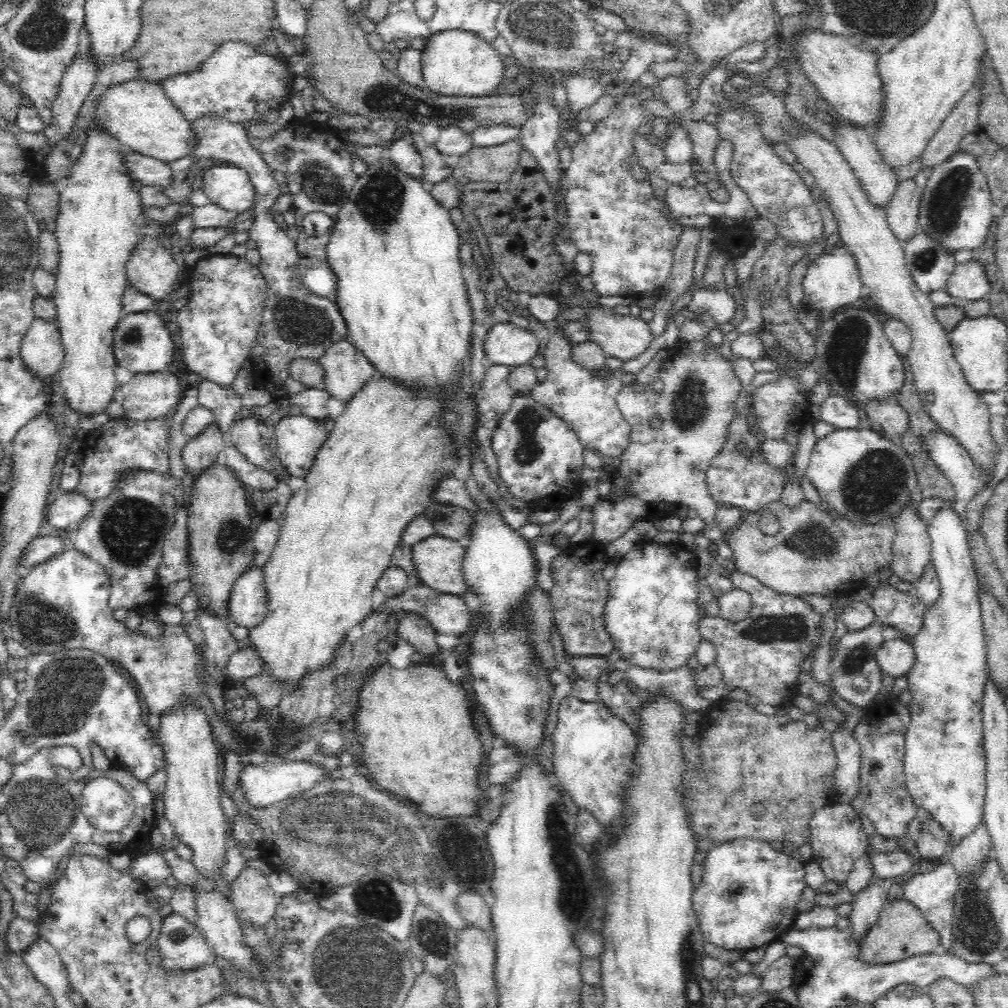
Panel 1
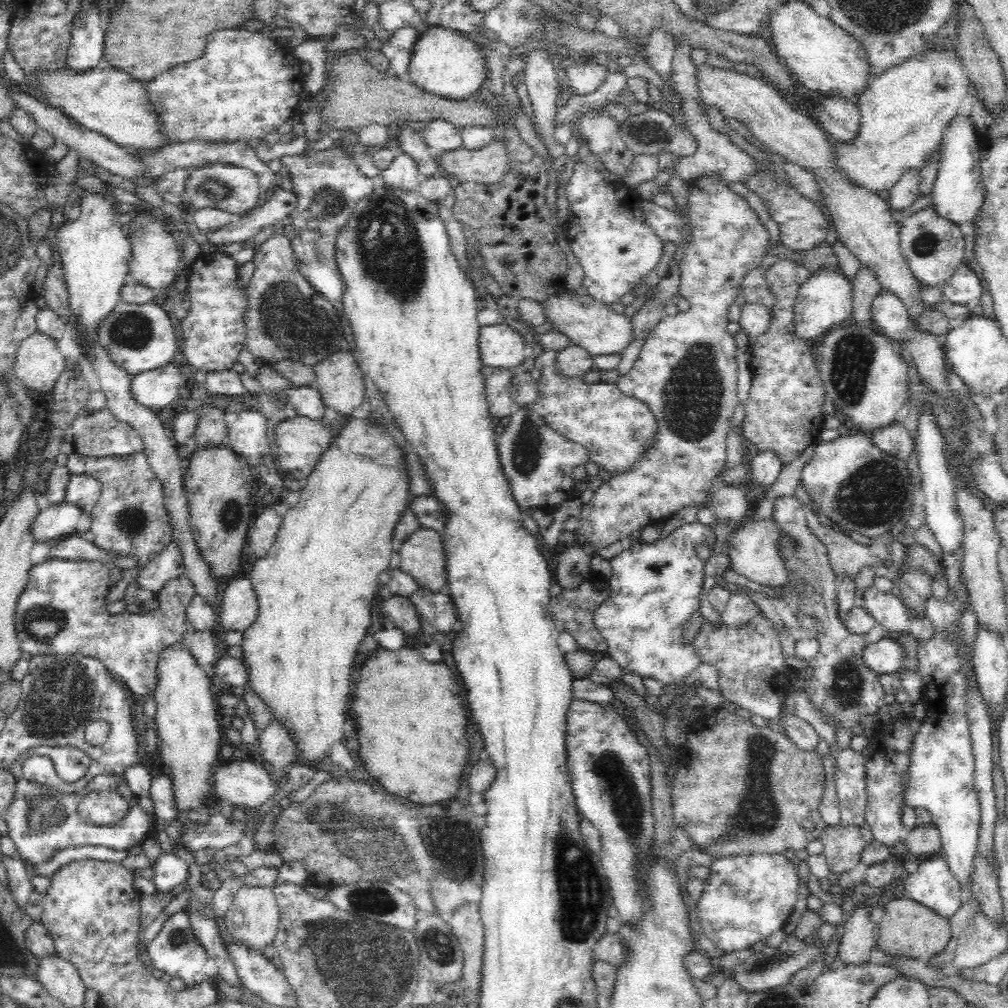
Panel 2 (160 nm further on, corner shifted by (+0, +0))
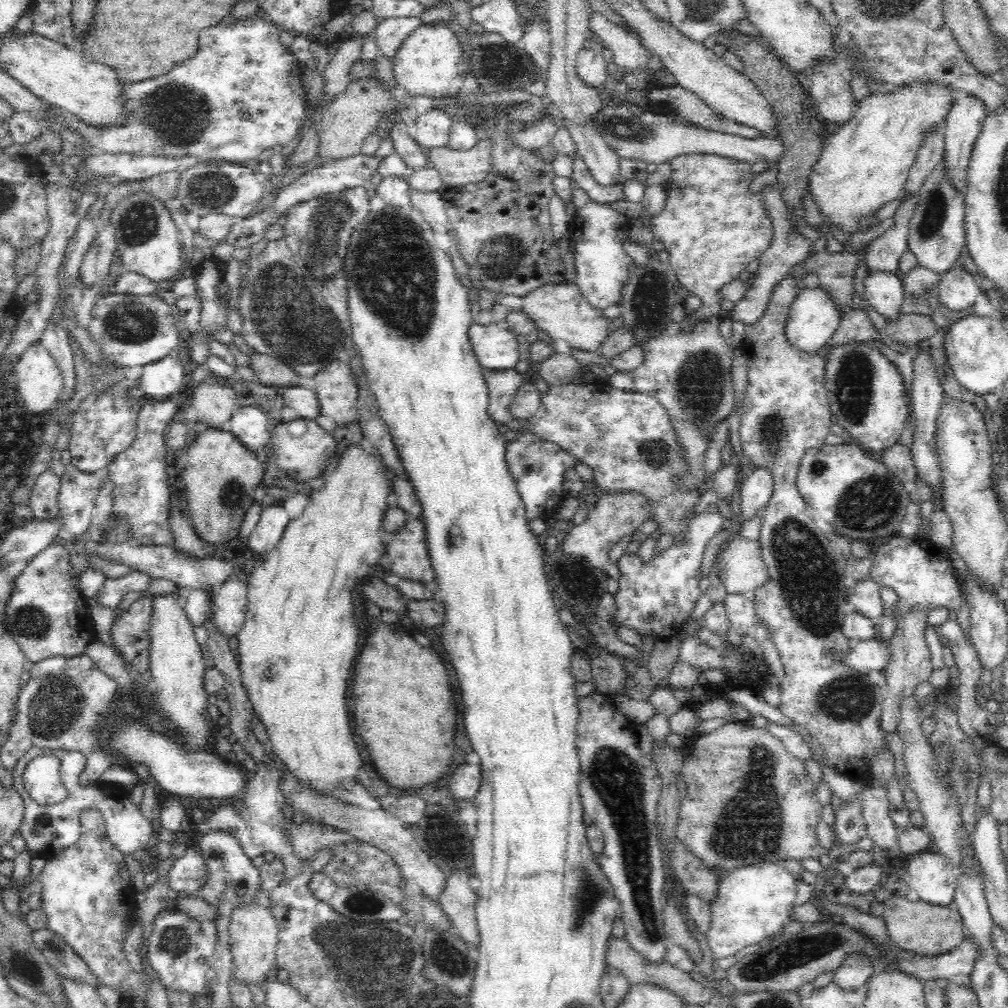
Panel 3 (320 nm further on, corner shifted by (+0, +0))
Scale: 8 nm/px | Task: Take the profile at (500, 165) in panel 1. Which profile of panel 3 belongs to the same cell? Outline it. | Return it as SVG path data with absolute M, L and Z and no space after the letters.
M488 138L477 140L476 144L467 151L455 151L446 146L430 148L426 150L427 163L438 172L443 189L476 184L485 180L488 172L491 172L491 143Z

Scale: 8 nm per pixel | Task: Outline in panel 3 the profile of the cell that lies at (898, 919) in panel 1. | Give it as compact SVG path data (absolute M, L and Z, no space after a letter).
M904 896L886 902L883 918L891 941L902 950L915 952L920 957L938 956L950 952L962 944L966 930L957 910L924 901L910 901Z

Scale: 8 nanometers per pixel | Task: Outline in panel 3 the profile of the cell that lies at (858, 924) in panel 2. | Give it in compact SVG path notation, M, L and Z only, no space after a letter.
M856 955L855 957L846 957L840 968L833 973L833 980L840 989L845 992L856 992L856 989L865 986L876 973L866 955Z

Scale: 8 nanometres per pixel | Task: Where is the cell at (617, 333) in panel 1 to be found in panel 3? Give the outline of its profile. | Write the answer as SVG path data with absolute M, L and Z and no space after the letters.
M574 282L546 284L528 292L521 297L519 310L528 316L536 330L545 332L552 340L564 340L568 346L578 350L595 351L610 333L606 325L608 321L602 317L602 311L592 308L580 295Z

